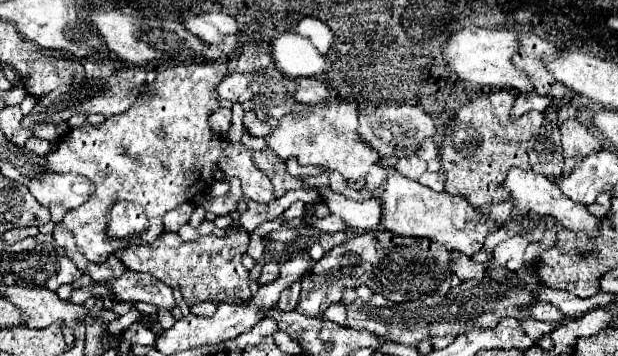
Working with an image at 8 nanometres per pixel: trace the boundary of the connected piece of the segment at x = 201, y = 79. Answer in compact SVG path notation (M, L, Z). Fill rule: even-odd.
M212 61L212 63L190 63L190 65L178 65L166 71L160 71L156 77L154 85L144 85L146 91L152 91L152 97L138 101L124 113L120 115L110 115L104 119L100 125L90 125L84 123L82 127L72 129L68 135L64 135L58 143L58 149L46 155L48 169L56 173L80 173L96 183L94 195L80 205L74 211L68 211L66 217L62 219L64 229L74 235L78 251L94 261L102 263L108 259L110 253L116 249L124 247L124 243L130 243L130 239L112 239L106 235L106 225L108 225L108 215L110 207L116 201L136 201L146 209L148 225L140 237L134 237L132 241L144 241L152 243L164 229L162 229L162 217L178 207L184 201L192 201L196 195L200 195L204 189L208 189L214 183L214 165L224 171L226 179L228 177L238 177L242 181L242 191L256 203L270 203L272 201L272 183L270 179L252 163L252 151L244 143L232 143L208 129L208 115L214 113L220 103L218 103L218 93L216 87L220 79L228 73L226 61Z

